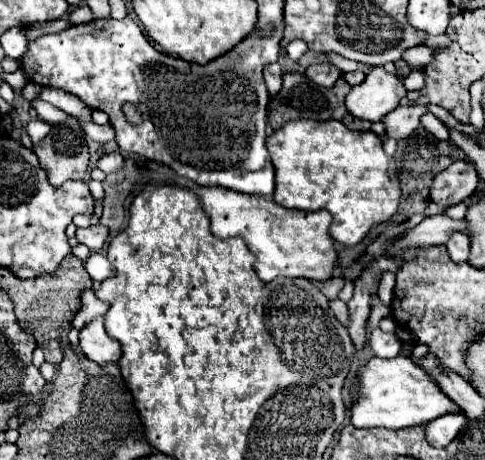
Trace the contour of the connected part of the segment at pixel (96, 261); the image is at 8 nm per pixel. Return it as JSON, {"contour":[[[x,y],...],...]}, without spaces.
{"contour":[[[102,252],[90,254],[90,258],[86,260],[86,270],[88,270],[88,274],[92,276],[94,282],[104,282],[106,278],[116,274],[114,266],[108,262],[108,258]]]}

